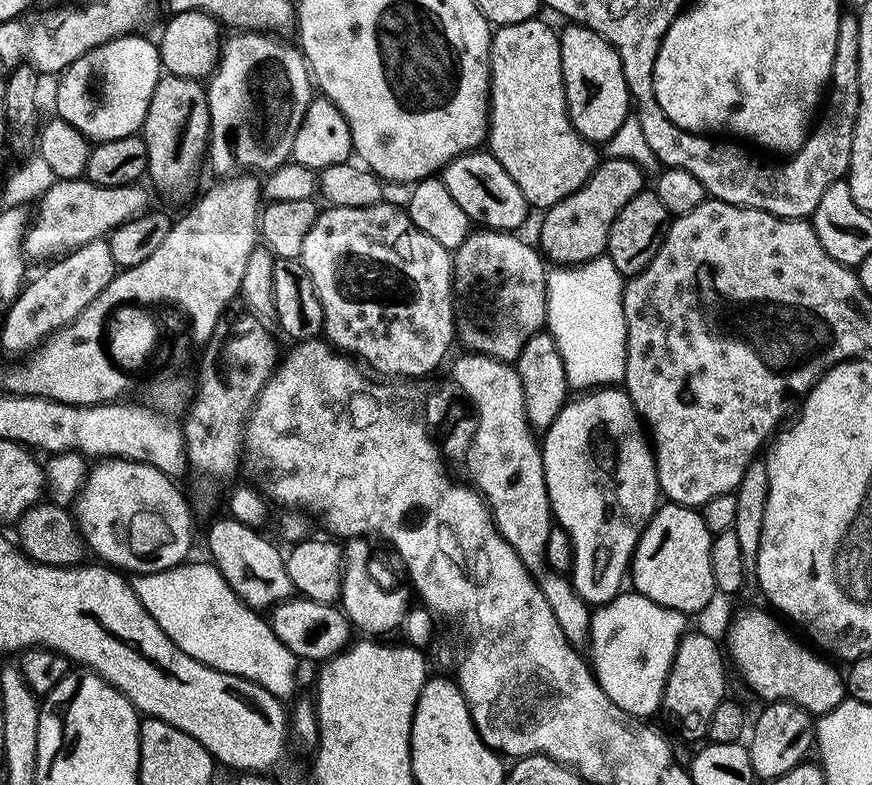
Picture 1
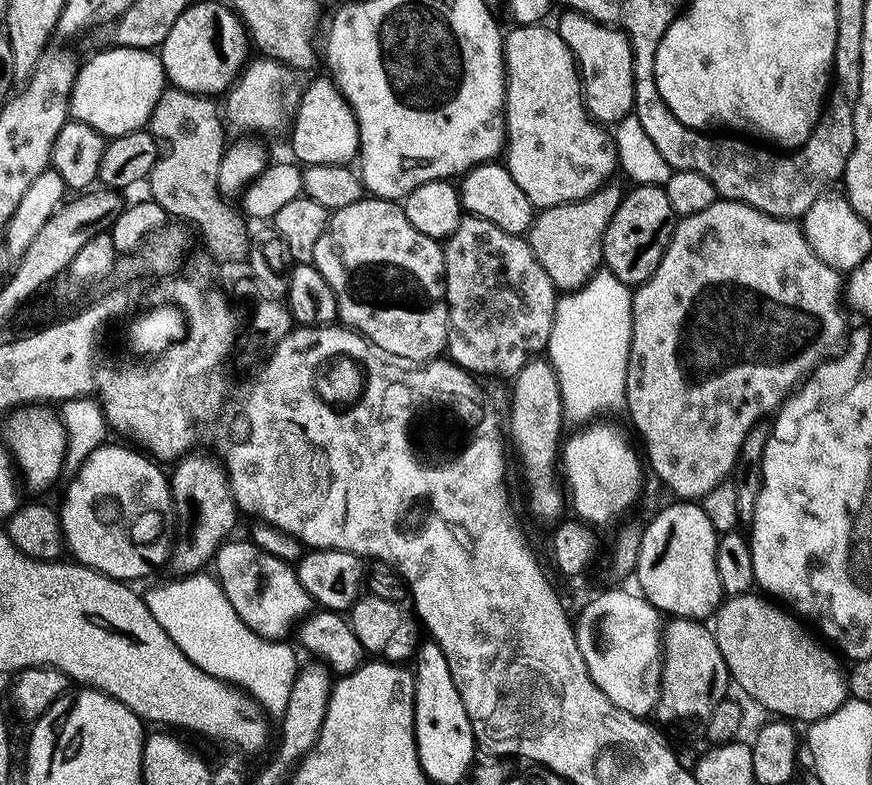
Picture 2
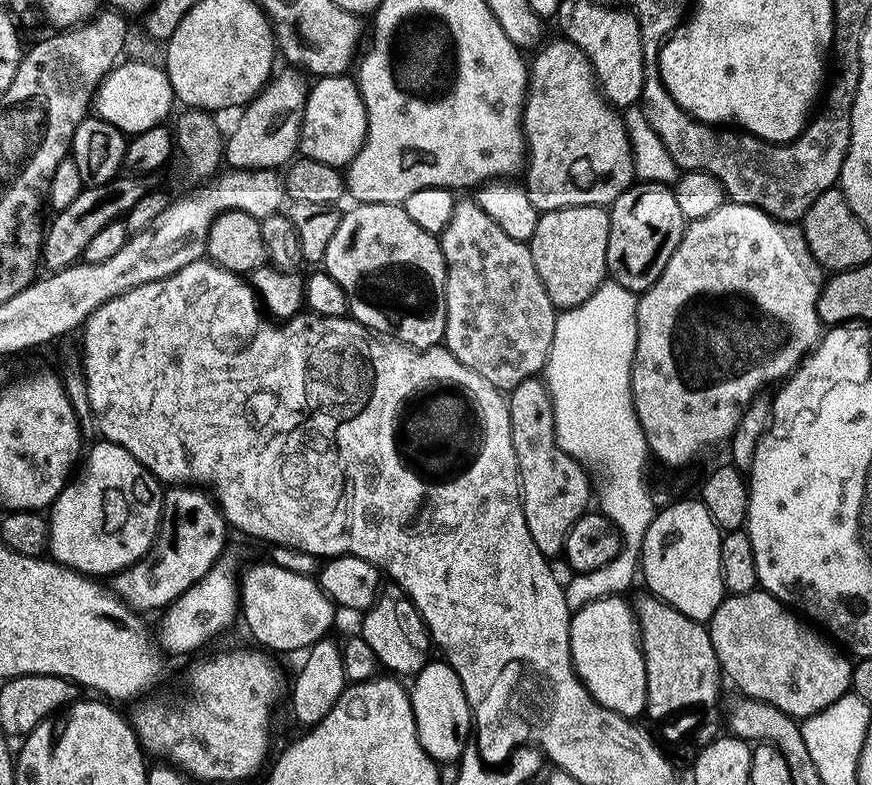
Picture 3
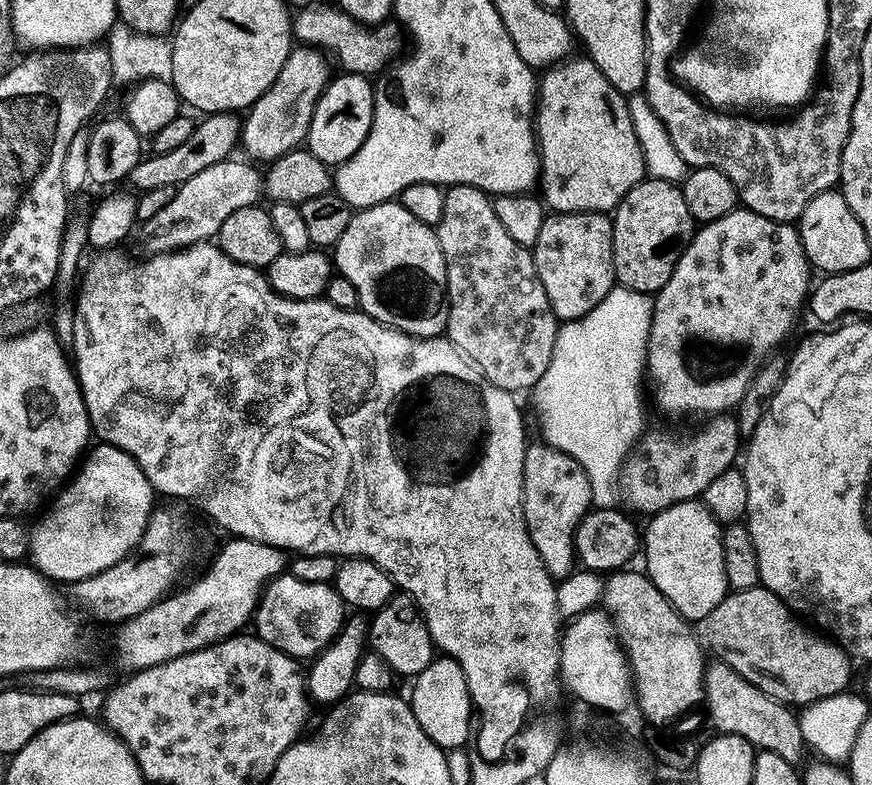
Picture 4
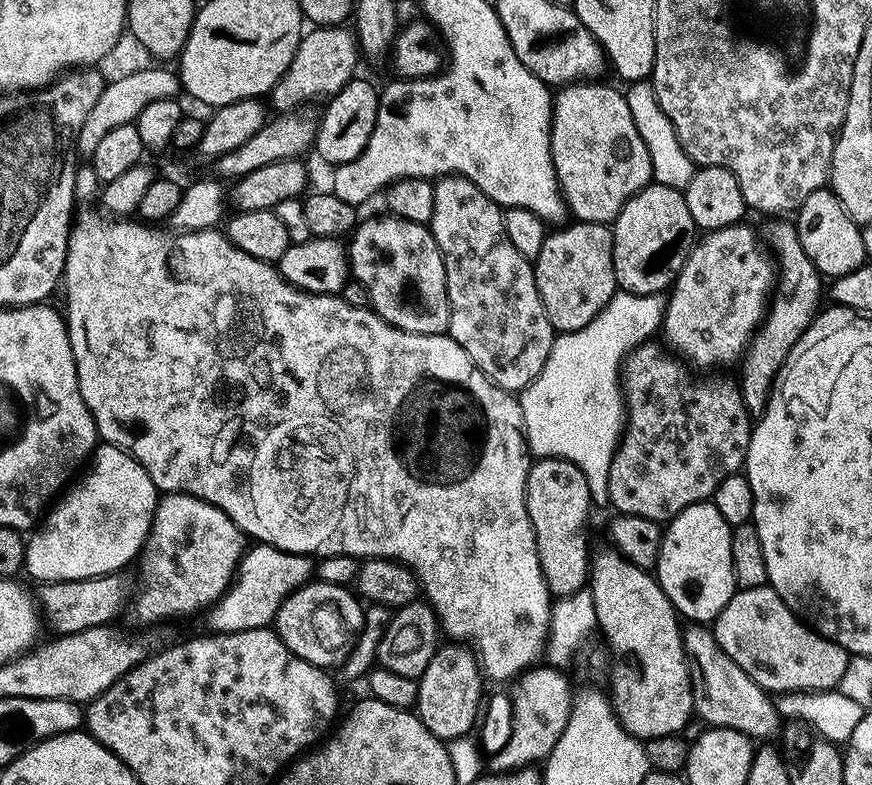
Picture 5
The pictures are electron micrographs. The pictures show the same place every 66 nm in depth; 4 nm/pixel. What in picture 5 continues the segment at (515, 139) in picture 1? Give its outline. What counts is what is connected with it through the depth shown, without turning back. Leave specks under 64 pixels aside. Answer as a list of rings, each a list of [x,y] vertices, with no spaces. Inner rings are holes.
[[[577,82],[565,84],[555,93],[552,102],[552,161],[560,194],[569,213],[576,220],[611,225],[622,206],[634,198],[648,184],[653,183],[650,150],[634,126],[628,97],[623,91],[604,82]]]

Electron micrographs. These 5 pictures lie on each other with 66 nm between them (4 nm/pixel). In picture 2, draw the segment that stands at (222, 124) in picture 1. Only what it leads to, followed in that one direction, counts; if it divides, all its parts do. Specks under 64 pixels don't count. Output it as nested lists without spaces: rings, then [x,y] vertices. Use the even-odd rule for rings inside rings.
[[[252,58],[245,63],[235,84],[223,97],[223,119],[229,129],[237,128],[240,134],[287,133],[300,105],[302,84],[296,81],[297,73],[287,65],[271,58],[258,59]]]

